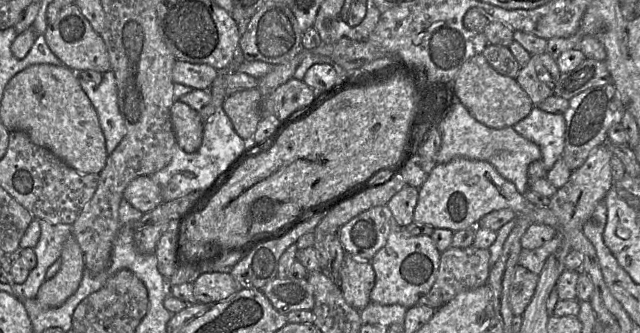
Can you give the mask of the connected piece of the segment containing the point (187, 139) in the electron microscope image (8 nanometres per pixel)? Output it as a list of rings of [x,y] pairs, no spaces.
[[[176,100],[171,106],[170,117],[177,145],[187,153],[197,151],[202,143],[204,126],[198,111]]]

